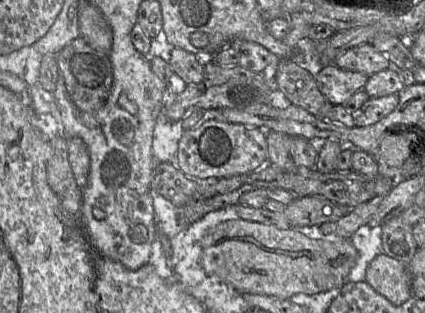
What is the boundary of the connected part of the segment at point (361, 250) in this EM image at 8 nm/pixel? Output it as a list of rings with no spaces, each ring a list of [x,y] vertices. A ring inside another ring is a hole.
[[[360,226],[349,238],[357,251],[357,259],[347,276],[347,281],[361,282],[365,280],[369,262],[383,253],[380,227]]]

